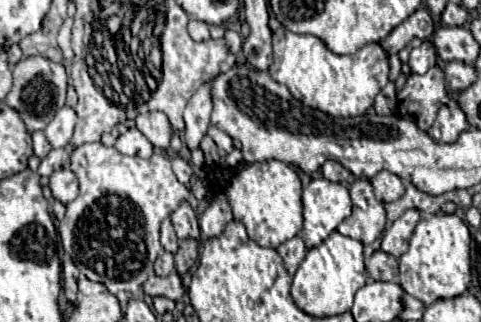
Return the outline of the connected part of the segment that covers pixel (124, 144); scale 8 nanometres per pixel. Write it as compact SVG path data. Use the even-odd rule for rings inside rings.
M130 128L122 136L118 136L114 148L122 154L128 154L128 156L140 156L140 158L150 158L152 156L152 144L136 128Z

